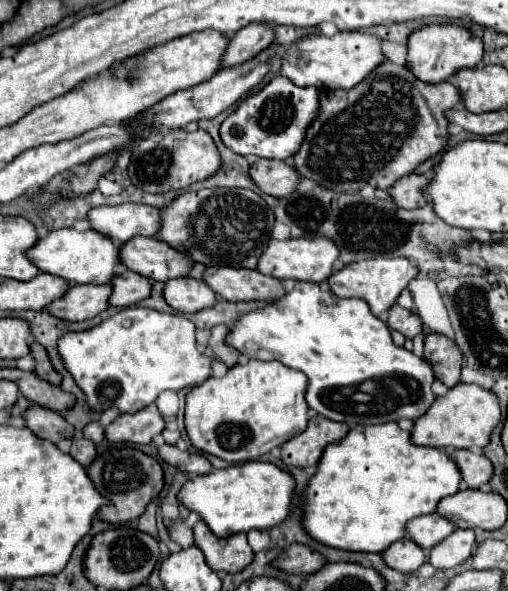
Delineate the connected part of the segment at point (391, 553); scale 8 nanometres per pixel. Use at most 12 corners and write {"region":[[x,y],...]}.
{"region":[[408,537],[382,553],[382,561],[408,573],[426,561],[424,549]]}

